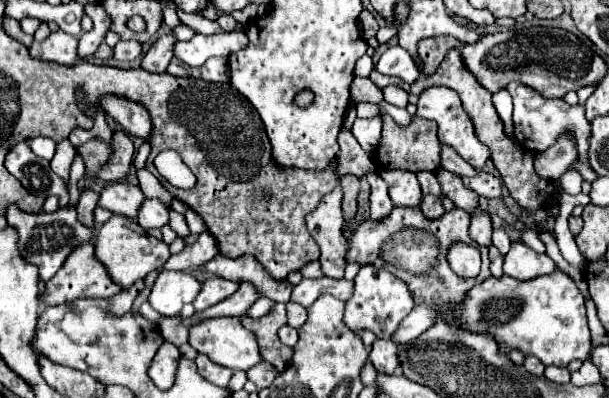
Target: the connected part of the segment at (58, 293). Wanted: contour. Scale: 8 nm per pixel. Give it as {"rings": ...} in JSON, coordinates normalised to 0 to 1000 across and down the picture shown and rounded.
{"rings":[[[138,611],[138,621],[125,621],[125,631],[112,641],[112,661],[105,661],[105,671],[82,701],[69,751],[76,766],[99,766],[108,756],[131,751],[131,746],[135,751],[177,751],[197,731],[200,721],[190,721],[190,711],[177,701],[177,681],[171,681],[171,666],[158,651],[154,611]]]}

